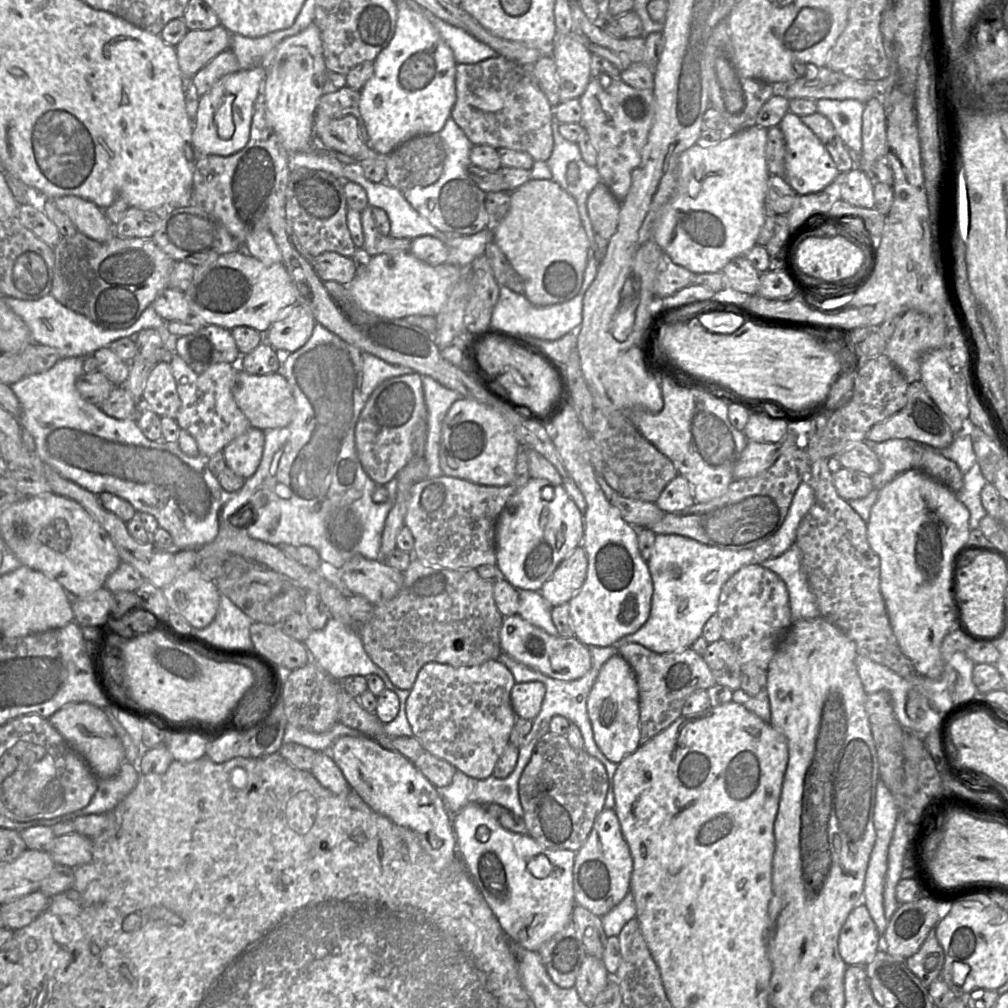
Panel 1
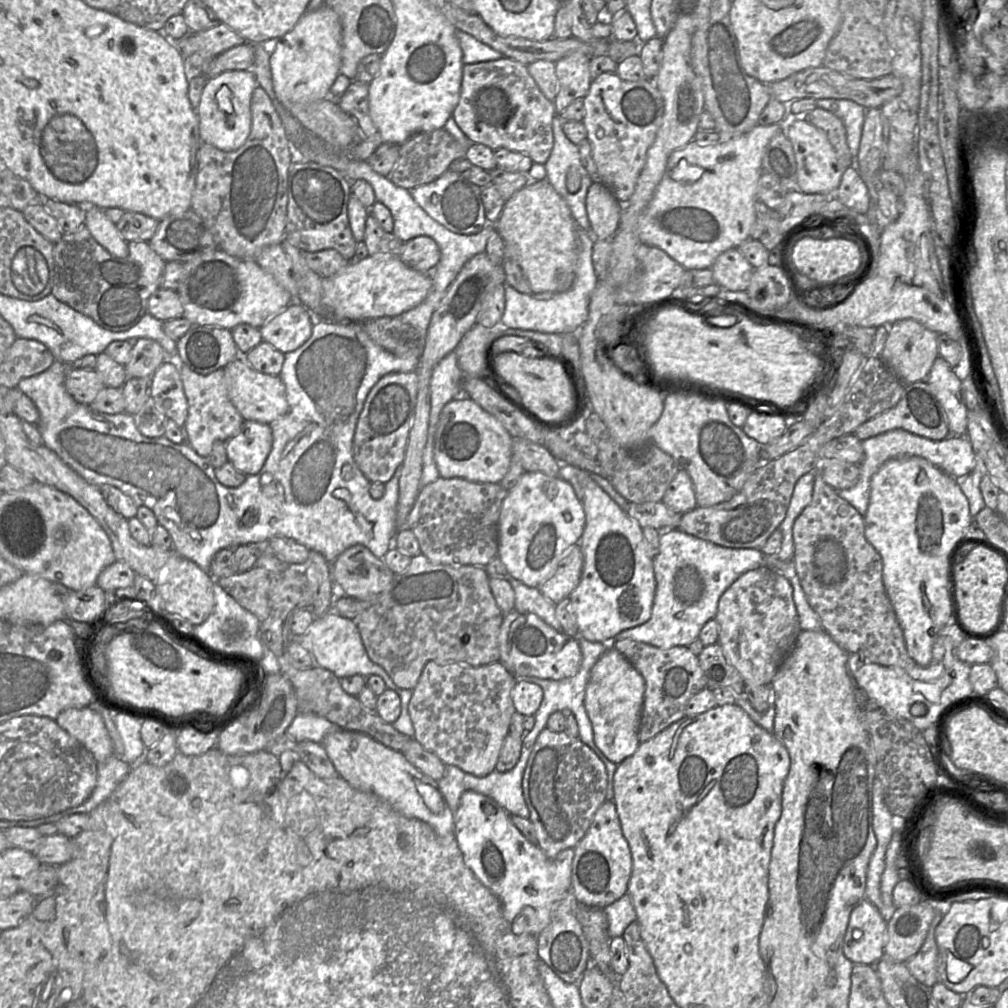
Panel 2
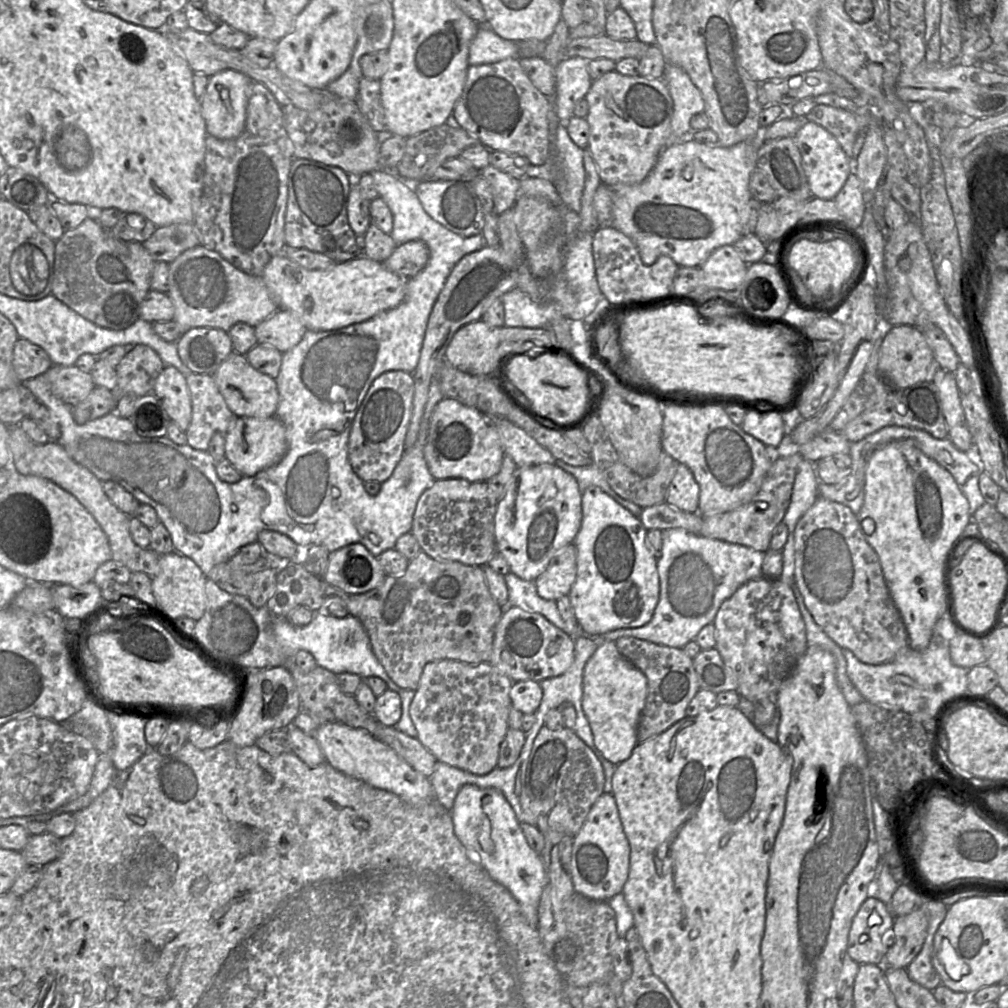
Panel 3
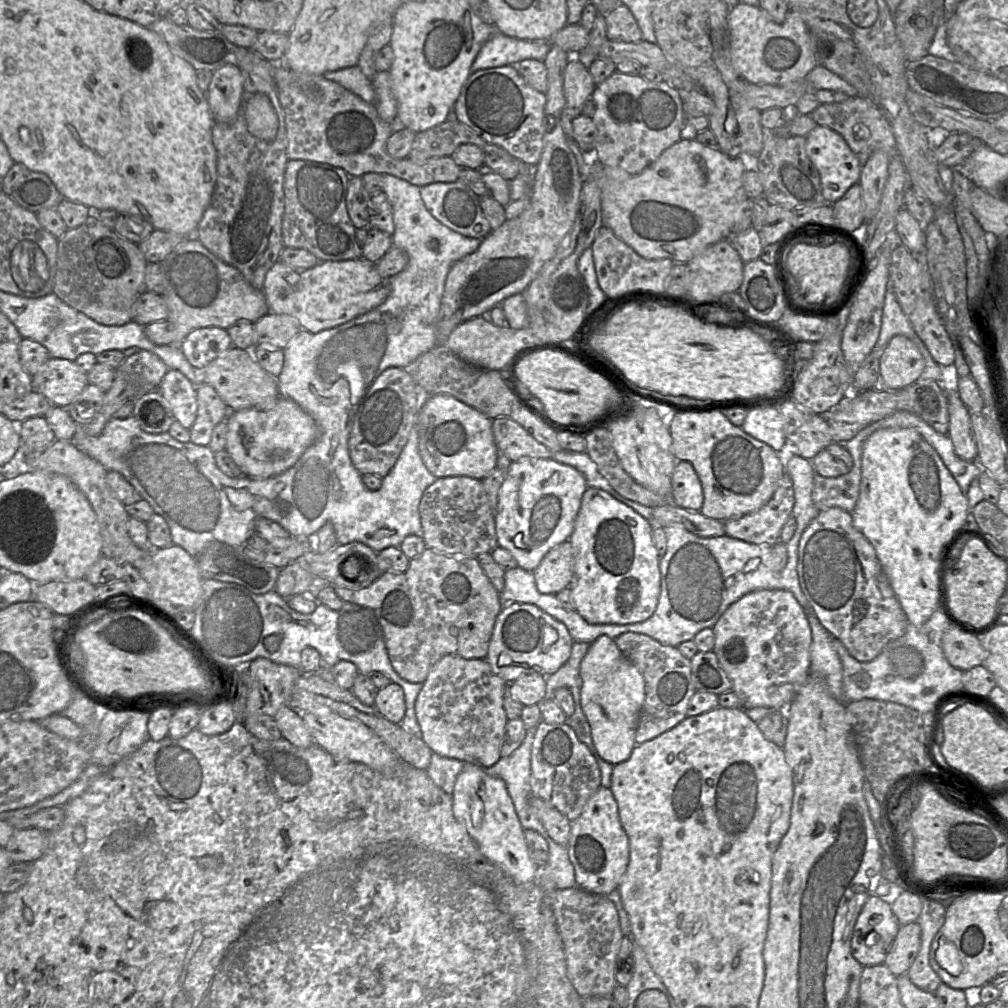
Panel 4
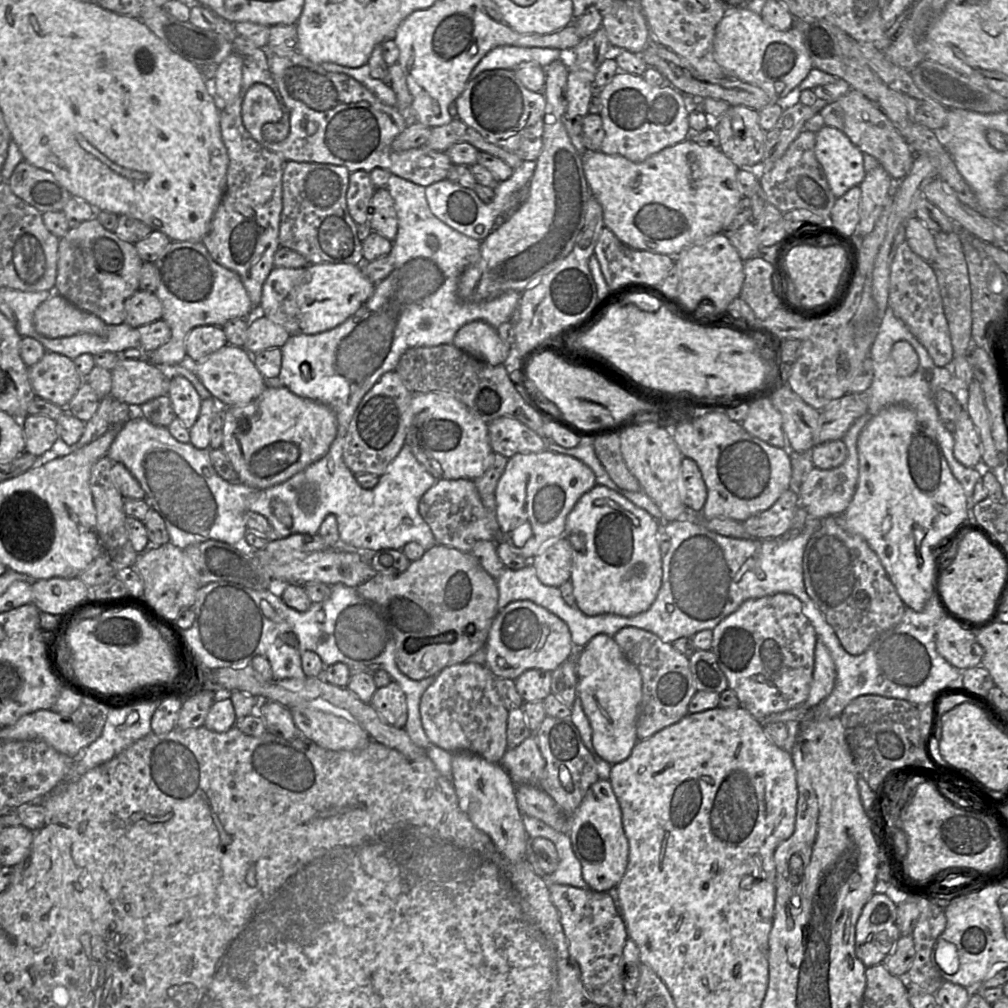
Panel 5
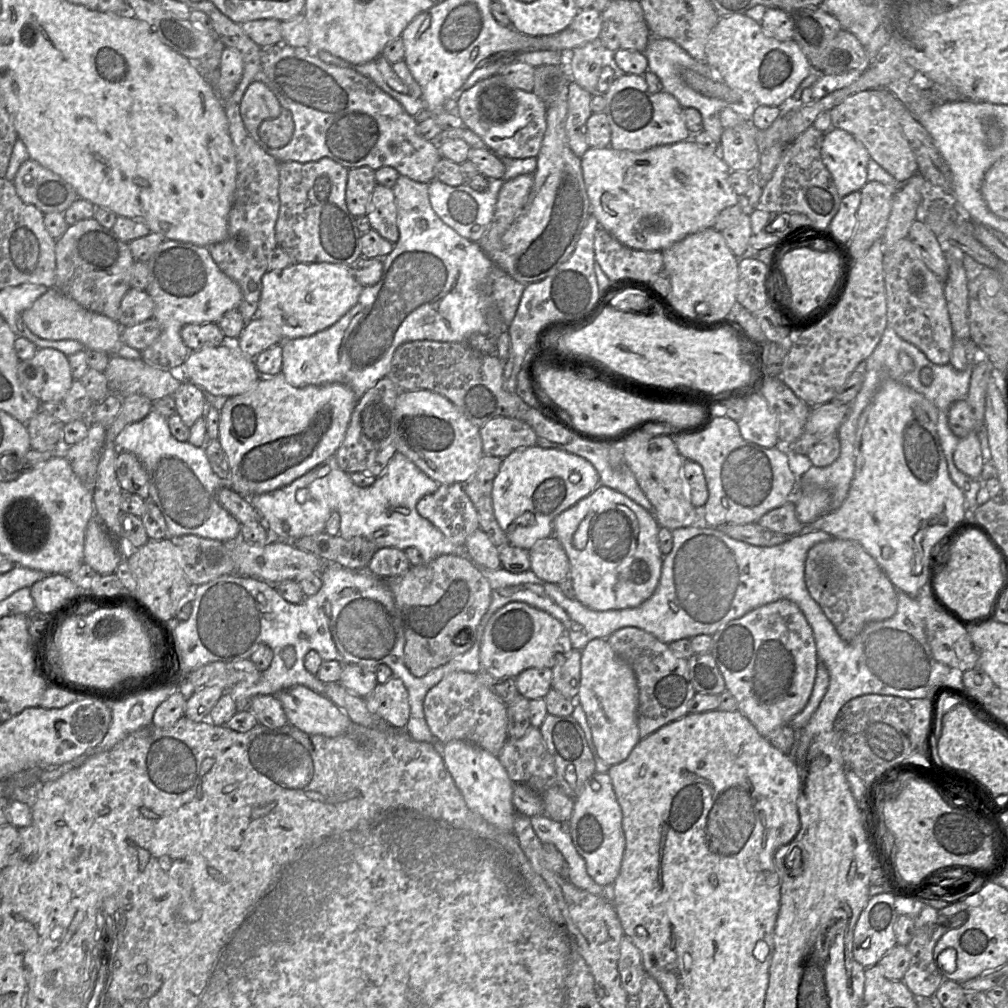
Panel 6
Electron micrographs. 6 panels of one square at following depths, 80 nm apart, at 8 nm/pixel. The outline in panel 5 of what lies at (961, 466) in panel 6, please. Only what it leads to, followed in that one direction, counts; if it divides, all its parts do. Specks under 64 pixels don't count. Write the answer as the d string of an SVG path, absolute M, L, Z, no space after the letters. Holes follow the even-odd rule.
M966 409L959 416L953 438L953 453L956 460L966 467L980 467L982 445Z

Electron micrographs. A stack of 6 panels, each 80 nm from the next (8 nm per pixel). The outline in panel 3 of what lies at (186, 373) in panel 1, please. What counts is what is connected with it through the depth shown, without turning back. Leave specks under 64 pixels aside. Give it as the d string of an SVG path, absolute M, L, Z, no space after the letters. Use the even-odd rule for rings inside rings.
M190 373L186 381L192 403L192 419L185 431L187 444L207 451L213 434L227 433L237 416L228 407L213 375Z

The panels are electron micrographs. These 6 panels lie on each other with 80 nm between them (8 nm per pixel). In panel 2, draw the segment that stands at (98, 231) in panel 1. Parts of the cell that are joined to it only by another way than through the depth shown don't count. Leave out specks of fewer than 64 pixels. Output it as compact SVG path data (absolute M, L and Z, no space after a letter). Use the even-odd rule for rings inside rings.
M96 206L85 207L84 226L92 237L112 255L124 258L128 255L128 242L122 238L116 225L108 219L105 211Z

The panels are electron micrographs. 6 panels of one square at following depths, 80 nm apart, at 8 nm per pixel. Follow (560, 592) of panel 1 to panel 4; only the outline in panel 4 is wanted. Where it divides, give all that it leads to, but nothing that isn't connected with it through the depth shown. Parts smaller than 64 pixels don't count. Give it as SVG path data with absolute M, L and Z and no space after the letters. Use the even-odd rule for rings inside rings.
M565 541L549 550L533 571L537 590L556 595L570 587L573 574L573 547Z

